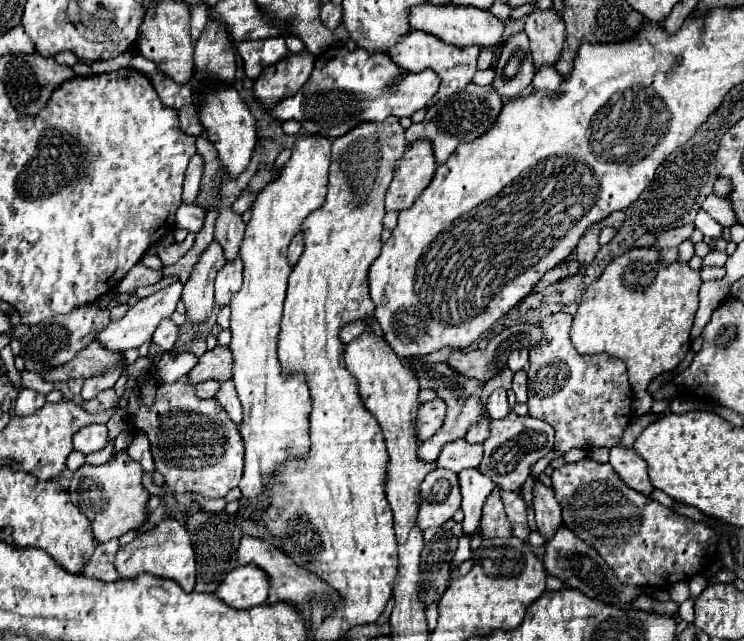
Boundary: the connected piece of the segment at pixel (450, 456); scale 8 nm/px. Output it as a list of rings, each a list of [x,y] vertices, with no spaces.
[[[465,439],[447,443],[441,449],[441,455],[437,457],[437,467],[461,473],[463,469],[477,467],[483,457],[483,447],[481,445],[469,445]]]

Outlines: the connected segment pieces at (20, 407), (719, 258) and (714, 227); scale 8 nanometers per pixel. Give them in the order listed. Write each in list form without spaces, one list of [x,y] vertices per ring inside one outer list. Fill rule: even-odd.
[[[31,391],[31,397],[27,395],[19,395],[15,405],[13,405],[13,415],[31,415],[33,411],[39,409],[39,405],[45,403],[45,395],[37,393],[37,391]]]
[[[711,251],[703,257],[703,267],[715,267],[715,265],[725,265],[727,261],[727,253],[719,253],[719,251]]]
[[[699,211],[697,213],[697,219],[695,219],[695,223],[693,223],[705,237],[717,237],[717,235],[721,235],[721,231],[723,231],[723,227],[717,223],[717,221],[713,221],[707,213],[703,213],[703,211]]]

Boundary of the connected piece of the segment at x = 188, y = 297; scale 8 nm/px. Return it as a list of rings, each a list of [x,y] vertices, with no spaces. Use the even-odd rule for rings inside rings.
[[[213,239],[195,263],[189,281],[185,283],[185,315],[191,327],[203,327],[213,315],[213,279],[225,265],[223,251]]]

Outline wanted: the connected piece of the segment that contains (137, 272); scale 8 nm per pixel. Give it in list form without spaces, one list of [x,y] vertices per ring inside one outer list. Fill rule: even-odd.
[[[139,261],[139,263],[135,263],[135,265],[127,271],[127,275],[117,283],[115,291],[117,291],[117,293],[131,293],[131,291],[135,291],[135,289],[139,289],[139,287],[155,285],[159,279],[161,279],[161,271],[153,271],[153,269],[145,267],[145,265]]]

